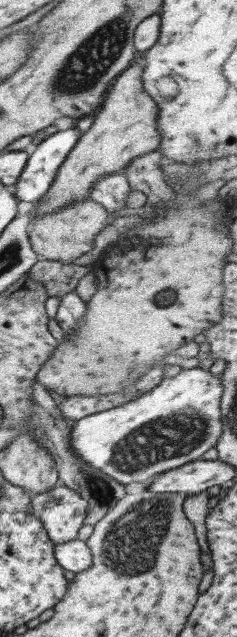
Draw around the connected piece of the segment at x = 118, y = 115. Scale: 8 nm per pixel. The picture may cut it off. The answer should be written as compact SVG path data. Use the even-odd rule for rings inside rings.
M142 63L130 65L110 84L90 129L81 134L74 149L68 153L68 157L58 169L54 183L50 185L46 195L38 199L36 218L90 197L92 186L96 185L102 176L110 172L124 171L130 160L158 148L162 141L162 134L158 130L158 105L144 90L142 73Z

